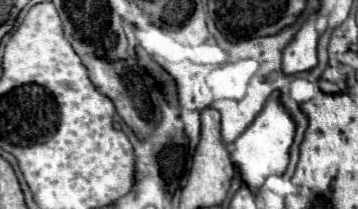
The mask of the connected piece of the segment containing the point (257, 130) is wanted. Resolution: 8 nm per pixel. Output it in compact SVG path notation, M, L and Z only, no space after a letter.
M274 93L264 107L264 111L254 119L254 123L234 141L232 163L238 167L242 179L250 183L250 187L258 189L268 175L282 175L288 165L288 149L294 139L296 125L286 113L286 109L278 101L278 93Z

